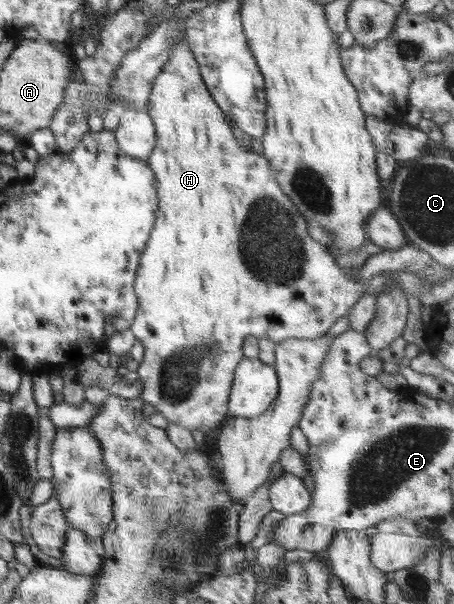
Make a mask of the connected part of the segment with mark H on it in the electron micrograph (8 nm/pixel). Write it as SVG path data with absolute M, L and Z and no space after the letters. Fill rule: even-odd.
M184 31L176 41L172 42L170 59L167 60L162 72L154 79L147 103L147 114L152 118L157 139L155 147L151 155L147 157L146 162L150 170L154 172L154 178L156 178L159 203L149 241L139 258L133 284L133 291L138 297L138 310L129 329L145 348L143 359L139 361L137 369L138 380L142 382L142 392L140 392L139 397L144 403L152 404L169 424L177 422L190 431L200 430L203 434L208 434L214 428L218 428L220 424L224 424L222 420L229 414L227 410L234 373L244 357L243 342L247 336L252 335L257 339L266 337L274 343L286 339L320 338L320 336L328 333L338 318L347 314L349 309L361 298L361 294L370 293L377 298L384 289L394 285L403 290L406 298L413 296L419 298L420 301L420 295L428 288L428 285L432 287L435 284L431 280L422 280L413 272L404 272L403 270L387 271L364 283L349 279L345 275L345 272L336 264L335 258L329 254L328 246L316 242L309 235L309 222L300 214L292 200L286 197L280 189L268 159L265 156L260 156L253 149L244 149L237 142L237 138L234 137L230 129L230 122L228 122L218 104L214 102L208 88L202 81L200 66L196 63L190 47L188 47Z

